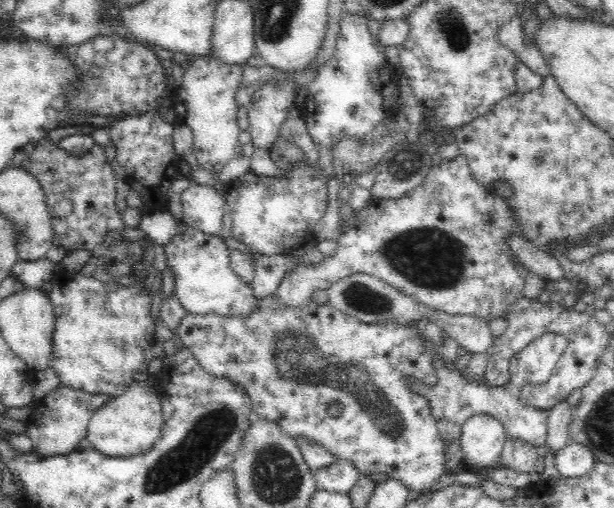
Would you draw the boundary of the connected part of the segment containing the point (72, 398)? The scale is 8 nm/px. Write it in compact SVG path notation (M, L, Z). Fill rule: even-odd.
M63 385L48 394L40 394L35 410L25 421L26 434L34 445L33 451L40 456L55 456L77 450L79 442L87 435L91 416L110 399L108 394L91 394Z

